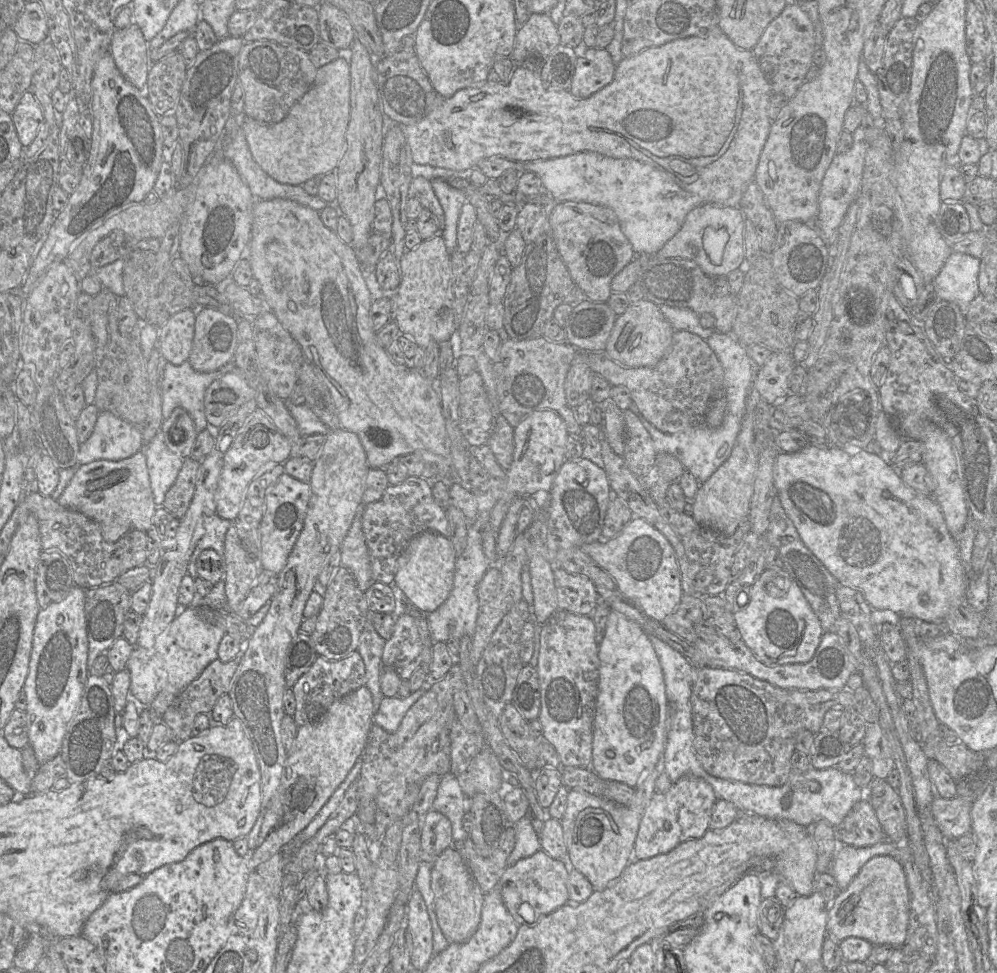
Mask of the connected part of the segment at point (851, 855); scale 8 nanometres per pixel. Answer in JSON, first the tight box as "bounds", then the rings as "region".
{"bounds":[829,840,910,889],"region":[[[884,840],[881,843],[855,847],[840,845],[829,871],[841,889],[845,889],[857,876],[863,865],[875,856],[891,855],[899,857],[903,852],[910,852],[905,843]]]}

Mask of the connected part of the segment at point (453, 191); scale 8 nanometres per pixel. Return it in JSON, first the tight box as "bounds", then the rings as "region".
{"bounds":[430,178,467,254],"region":[[[441,178],[430,181],[445,215],[445,226],[441,230],[446,248],[450,254],[457,249],[457,227],[462,206],[467,202],[466,195]]]}

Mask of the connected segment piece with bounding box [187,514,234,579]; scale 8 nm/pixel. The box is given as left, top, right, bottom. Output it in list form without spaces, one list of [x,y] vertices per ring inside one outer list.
[[[217,514],[208,518],[204,523],[205,533],[197,543],[191,555],[188,574],[195,579],[197,577],[196,561],[199,554],[205,549],[213,549],[224,559],[225,537],[229,527],[234,521],[219,517]]]

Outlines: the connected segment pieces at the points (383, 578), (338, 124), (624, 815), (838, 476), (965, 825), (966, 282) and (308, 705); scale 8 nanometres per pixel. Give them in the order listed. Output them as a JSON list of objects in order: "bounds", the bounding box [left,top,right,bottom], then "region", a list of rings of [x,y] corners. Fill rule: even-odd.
[{"bounds":[362,477,448,583],"region":[[[408,477],[397,485],[389,485],[381,499],[362,507],[362,530],[368,548],[374,582],[394,583],[397,560],[409,541],[424,531],[448,536],[446,511],[434,500],[432,484],[419,477]]]},{"bounds":[241,57,350,185],"region":[[[339,57],[317,69],[312,87],[281,122],[265,124],[244,116],[241,127],[257,164],[274,180],[290,185],[332,172],[346,151],[350,86],[349,63]]]},{"bounds":[560,789,642,890],"region":[[[574,789],[569,790],[568,795],[567,795],[565,813],[562,819],[560,820],[562,829],[563,829],[564,840],[565,840],[567,850],[568,850],[568,858],[572,864],[572,867],[577,869],[580,873],[582,873],[589,880],[594,890],[604,890],[609,885],[611,885],[613,882],[615,882],[620,877],[620,875],[623,873],[627,865],[631,862],[631,859],[633,856],[634,843],[635,843],[635,839],[638,833],[640,821],[642,818],[640,815],[640,812],[637,812],[637,808],[636,808],[637,804],[639,803],[633,803],[633,798],[632,798],[631,805],[620,806],[619,804],[616,804],[610,800],[607,800],[599,796],[592,795],[583,790],[574,790]]]},{"bounds":[773,444,970,622],"region":[[[809,444],[795,453],[779,452],[774,465],[773,476],[781,505],[786,515],[793,522],[805,546],[839,581],[840,585],[860,591],[865,601],[873,609],[888,609],[902,617],[915,618],[918,621],[941,622],[951,610],[965,605],[970,572],[967,571],[961,560],[957,539],[950,534],[939,504],[932,496],[922,495],[907,486],[901,479],[900,473],[880,456],[867,451],[858,452],[858,448],[841,449],[834,445]]]},{"bounds":[931,797,971,840],"region":[[[936,797],[931,804],[931,814],[946,840],[971,833],[971,801],[962,797]]]},{"bounds":[931,252,980,315],"region":[[[960,252],[951,253],[939,274],[931,282],[938,299],[955,303],[965,315],[970,303],[980,294],[978,287],[979,268],[980,259]]]},{"bounds":[292,650,365,727],"region":[[[355,650],[340,660],[328,660],[318,656],[310,669],[292,686],[296,702],[296,709],[292,716],[296,725],[300,727],[316,723],[335,700],[365,685],[365,682],[365,664],[358,651]]]}]

